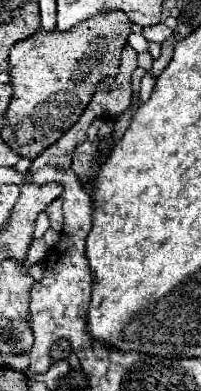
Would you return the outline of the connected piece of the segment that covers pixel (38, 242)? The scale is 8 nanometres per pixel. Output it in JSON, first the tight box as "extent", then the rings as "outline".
{"extent":[24,239,48,269],"outline":[[[32,239],[30,247],[28,247],[28,255],[26,255],[26,261],[24,261],[26,269],[28,269],[30,265],[38,263],[42,257],[46,257],[46,253],[48,253],[48,245],[46,245],[46,241],[44,241],[44,239]]]}

